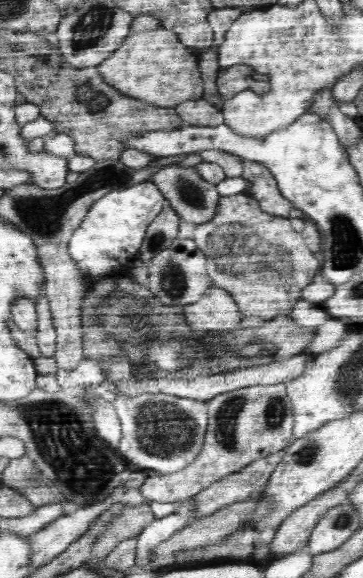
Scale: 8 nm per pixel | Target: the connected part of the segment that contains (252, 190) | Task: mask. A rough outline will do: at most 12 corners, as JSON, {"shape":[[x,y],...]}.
{"shape":[[241,160],[245,193],[263,212],[288,218],[293,203],[281,195],[262,162]]}

